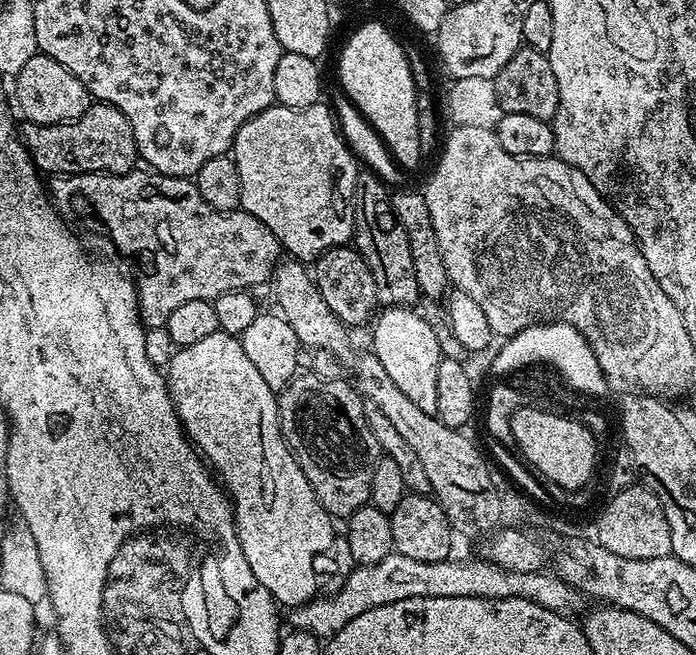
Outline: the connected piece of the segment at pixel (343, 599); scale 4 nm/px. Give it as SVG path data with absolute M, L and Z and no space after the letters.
M393 551L392 555L382 558L382 562L361 564L353 569L349 576L343 577L342 585L333 596L325 600L313 598L299 608L291 609L291 627L302 632L312 632L318 638L333 636L346 622L358 618L358 614L366 614L366 610L374 610L378 606L386 606L394 602L402 602L406 598L454 598L455 596L477 596L478 598L518 598L522 602L535 606L546 612L559 612L561 614L576 614L580 608L581 593L562 582L548 570L518 574L514 570L502 570L502 566L494 566L488 560L456 560L449 558L442 562L418 562L415 558L406 558L401 552Z

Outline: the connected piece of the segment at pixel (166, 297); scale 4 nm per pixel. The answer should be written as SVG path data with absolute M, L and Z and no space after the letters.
M133 170L122 176L109 176L103 172L83 172L77 176L56 174L50 180L50 196L63 206L68 196L77 192L88 199L98 219L104 223L112 244L124 256L136 256L140 263L140 277L135 277L136 298L140 306L140 322L145 329L163 329L170 314L186 302L217 300L230 290L252 290L255 284L267 285L277 264L282 259L278 238L262 221L249 212L219 212L210 207L198 194L195 183L182 176L164 176L151 170Z

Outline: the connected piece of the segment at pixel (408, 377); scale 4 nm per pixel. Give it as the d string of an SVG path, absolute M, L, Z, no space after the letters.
M385 307L383 311L371 325L370 351L378 358L378 362L382 362L402 394L406 394L406 398L410 398L410 402L415 402L426 414L434 416L438 410L438 366L442 359L434 330L429 321L412 312L416 310L411 307Z

